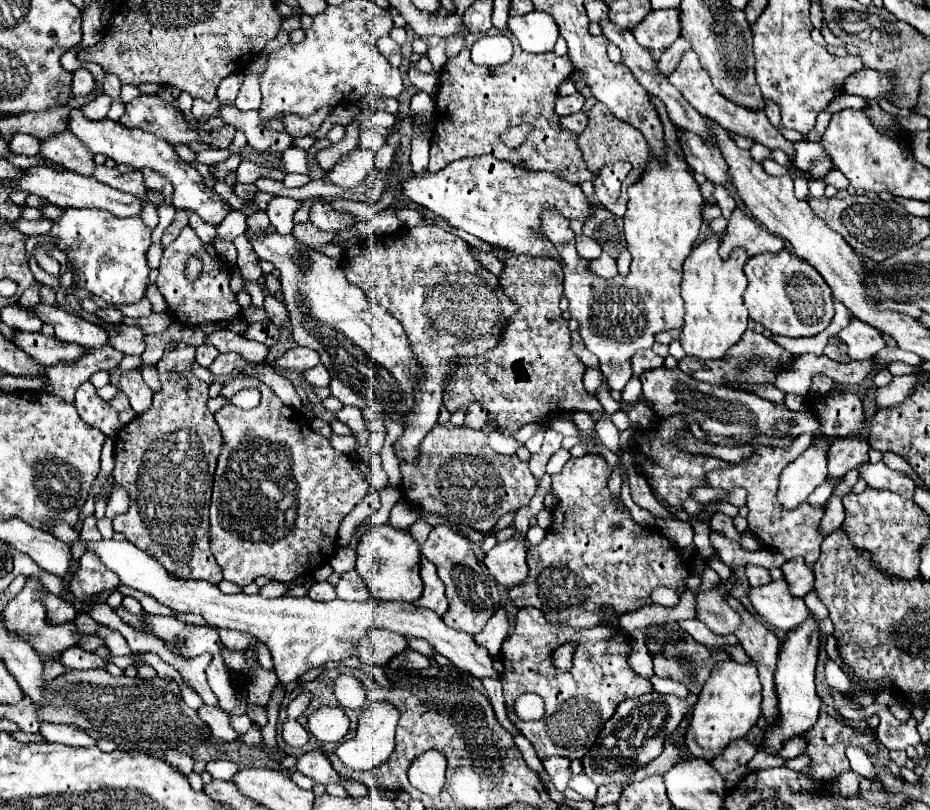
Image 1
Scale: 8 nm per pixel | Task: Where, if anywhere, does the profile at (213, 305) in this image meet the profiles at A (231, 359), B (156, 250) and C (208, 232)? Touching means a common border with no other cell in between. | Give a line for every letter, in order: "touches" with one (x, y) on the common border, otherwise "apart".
A: apart
B: touches (160, 258)
C: touches (196, 233)

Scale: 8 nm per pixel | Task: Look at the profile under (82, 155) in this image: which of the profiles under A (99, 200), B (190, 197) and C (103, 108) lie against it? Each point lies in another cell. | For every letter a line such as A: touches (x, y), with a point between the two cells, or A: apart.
A: touches (78, 172)
B: touches (82, 141)
C: apart

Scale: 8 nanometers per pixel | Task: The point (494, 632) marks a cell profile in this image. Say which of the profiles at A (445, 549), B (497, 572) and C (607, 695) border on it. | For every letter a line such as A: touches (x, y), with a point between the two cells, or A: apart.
A: touches (487, 621)
B: apart
C: touches (502, 642)

